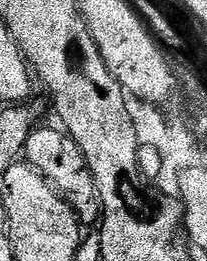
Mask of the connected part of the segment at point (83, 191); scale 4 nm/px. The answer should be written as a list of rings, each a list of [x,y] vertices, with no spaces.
[[[34,128],[25,144],[24,160],[43,174],[58,194],[64,197],[77,213],[77,220],[82,226],[96,226],[101,220],[101,200],[97,194],[95,179],[87,167],[87,159],[83,151],[79,151],[79,143],[75,143],[75,139],[71,139],[68,133],[57,129]]]

